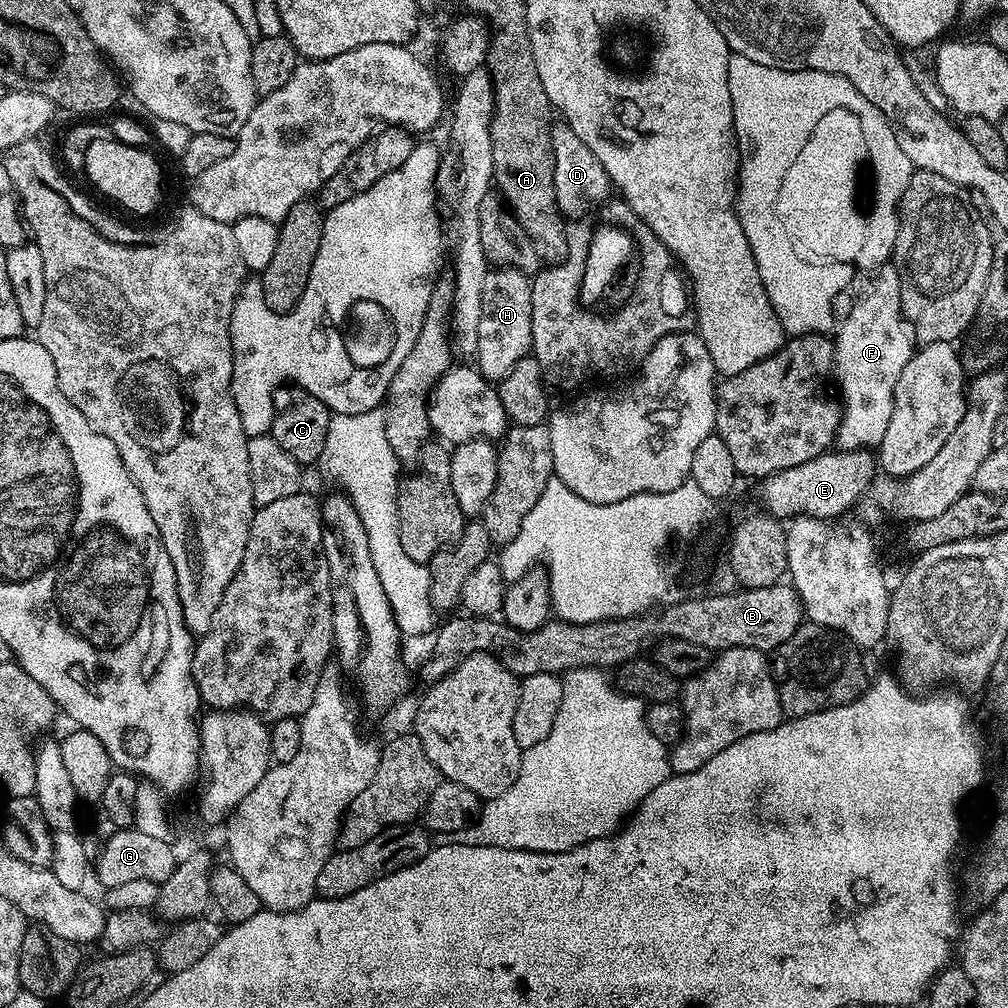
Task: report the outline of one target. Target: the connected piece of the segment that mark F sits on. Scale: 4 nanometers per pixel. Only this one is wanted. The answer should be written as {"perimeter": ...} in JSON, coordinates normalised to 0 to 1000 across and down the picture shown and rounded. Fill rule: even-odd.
{"perimeter":[[[882,260],[862,269],[857,279],[852,279],[853,287],[849,290],[849,299],[837,318],[832,318],[833,330],[827,333],[827,381],[833,384],[831,397],[835,402],[833,422],[829,428],[828,443],[835,448],[846,448],[852,444],[872,445],[875,431],[879,431],[879,423],[883,423],[883,411],[887,407],[887,383],[891,379],[891,371],[903,359],[905,350],[909,348],[909,328],[897,313],[895,308],[895,292],[893,277],[888,262]]]}

